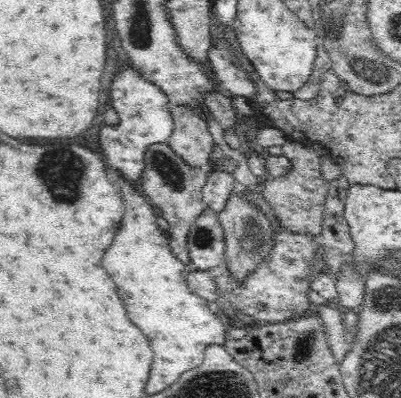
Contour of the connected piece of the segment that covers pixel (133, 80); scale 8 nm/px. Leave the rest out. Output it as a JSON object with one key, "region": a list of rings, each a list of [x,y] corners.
{"region":[[[131,64],[129,69],[119,69],[111,83],[111,101],[113,109],[119,115],[119,125],[101,125],[99,127],[99,145],[105,163],[126,179],[130,185],[139,187],[147,147],[157,143],[168,144],[174,129],[174,120],[170,112],[170,101],[167,94],[147,77],[137,71]]]}

